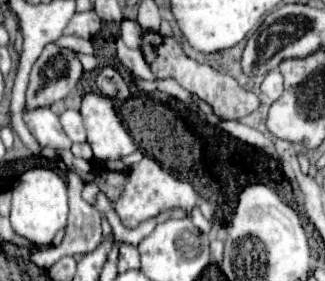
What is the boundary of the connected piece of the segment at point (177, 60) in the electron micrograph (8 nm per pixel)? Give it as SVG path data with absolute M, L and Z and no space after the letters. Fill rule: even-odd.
M146 34L144 42L142 42L142 52L144 52L144 58L146 58L150 70L154 72L154 76L158 80L174 78L182 88L186 88L186 90L198 94L202 100L206 100L214 108L214 112L224 120L240 120L240 118L248 116L250 112L258 110L258 106L260 106L260 98L254 92L242 88L234 78L188 58L184 54L182 46L172 36L164 38L158 34Z

